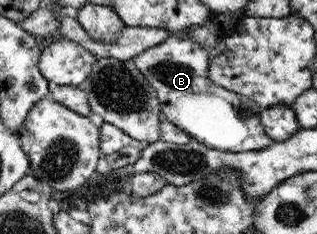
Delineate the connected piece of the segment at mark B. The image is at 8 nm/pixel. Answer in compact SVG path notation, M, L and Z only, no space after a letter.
M170 35L166 41L143 51L132 58L134 65L146 76L150 85L156 90L161 112L171 122L191 135L196 142L208 146L210 149L238 153L264 149L272 145L273 139L264 131L261 124L261 108L252 99L215 85L209 75L209 53L204 47L185 39L180 35Z

